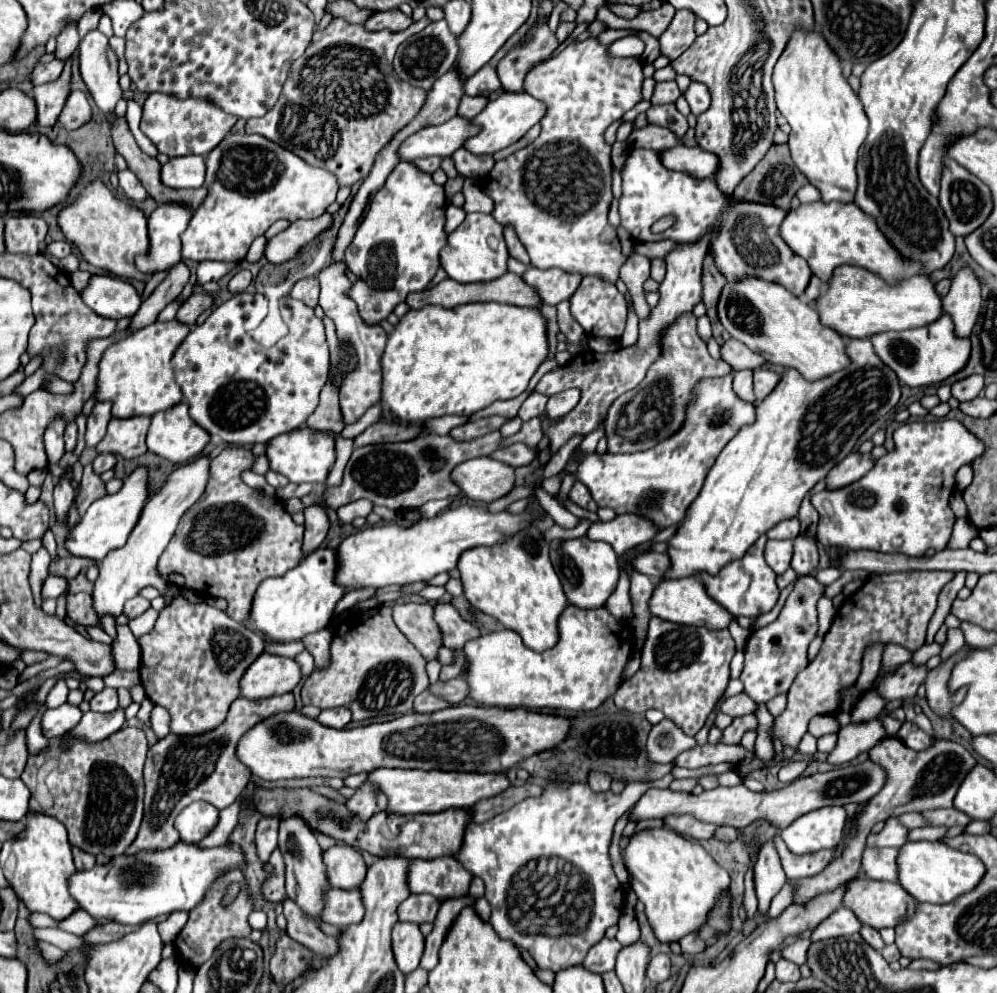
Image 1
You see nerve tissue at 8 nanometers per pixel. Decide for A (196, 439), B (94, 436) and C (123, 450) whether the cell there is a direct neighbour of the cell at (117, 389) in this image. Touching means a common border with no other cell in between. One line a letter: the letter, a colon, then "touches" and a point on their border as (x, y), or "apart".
A: touches (166, 409)
B: touches (110, 405)
C: touches (132, 417)

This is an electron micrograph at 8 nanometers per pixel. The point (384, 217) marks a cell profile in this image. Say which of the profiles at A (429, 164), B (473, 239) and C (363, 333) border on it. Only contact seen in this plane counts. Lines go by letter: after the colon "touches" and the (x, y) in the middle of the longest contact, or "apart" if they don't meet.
A: touches (419, 168)
B: touches (443, 249)
C: touches (358, 309)

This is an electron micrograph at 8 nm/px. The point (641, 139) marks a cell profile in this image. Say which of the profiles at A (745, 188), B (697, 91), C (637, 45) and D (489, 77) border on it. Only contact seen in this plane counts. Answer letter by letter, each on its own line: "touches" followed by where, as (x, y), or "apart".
A: apart
B: apart
C: apart
D: apart

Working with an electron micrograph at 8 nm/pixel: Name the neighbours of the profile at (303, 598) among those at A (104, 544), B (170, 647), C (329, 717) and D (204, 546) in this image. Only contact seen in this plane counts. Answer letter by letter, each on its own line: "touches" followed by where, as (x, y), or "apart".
A: apart
B: touches (253, 630)
C: apart
D: touches (262, 581)

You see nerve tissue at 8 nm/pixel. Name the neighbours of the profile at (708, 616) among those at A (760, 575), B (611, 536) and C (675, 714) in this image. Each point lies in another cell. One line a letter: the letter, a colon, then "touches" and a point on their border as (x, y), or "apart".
A: touches (712, 598)
B: apart
C: touches (688, 624)

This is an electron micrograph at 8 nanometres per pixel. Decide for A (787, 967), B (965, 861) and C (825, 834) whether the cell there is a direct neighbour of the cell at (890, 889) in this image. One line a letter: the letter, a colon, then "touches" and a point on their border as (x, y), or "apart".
A: apart
B: touches (906, 891)
C: apart

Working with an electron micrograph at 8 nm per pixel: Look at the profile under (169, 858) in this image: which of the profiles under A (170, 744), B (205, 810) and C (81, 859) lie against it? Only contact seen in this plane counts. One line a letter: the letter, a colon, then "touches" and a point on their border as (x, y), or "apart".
A: touches (151, 850)
B: touches (187, 842)
C: touches (85, 869)

